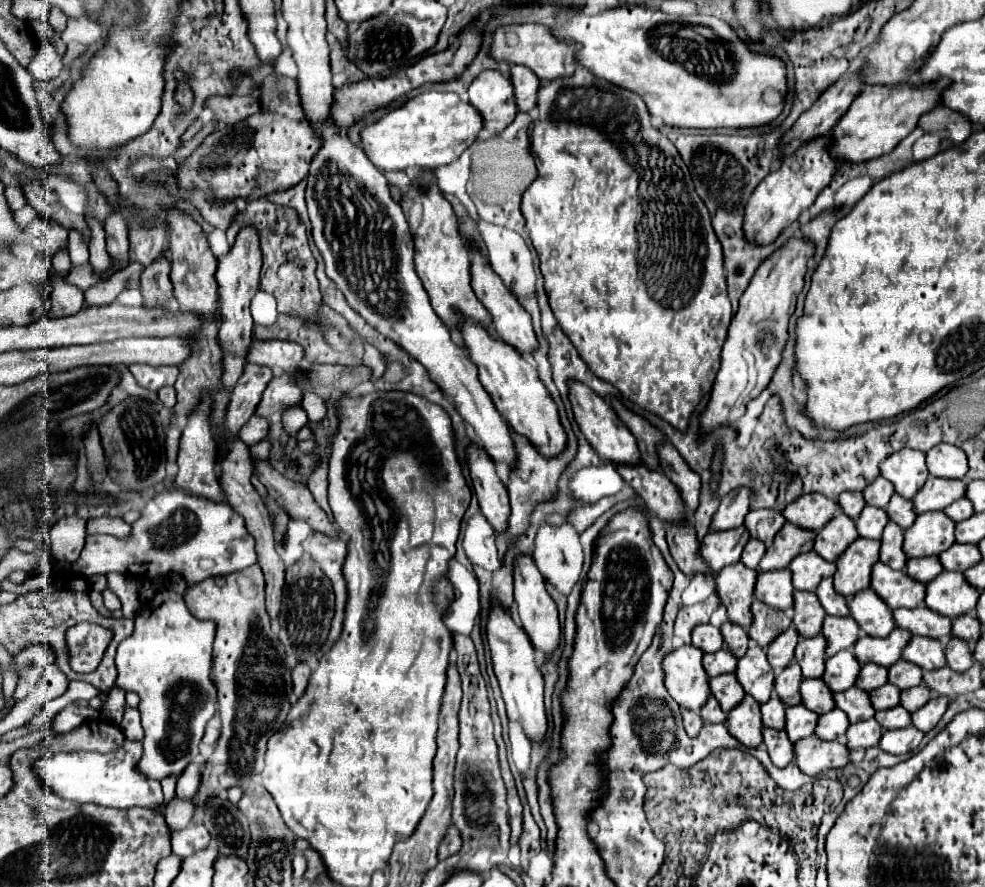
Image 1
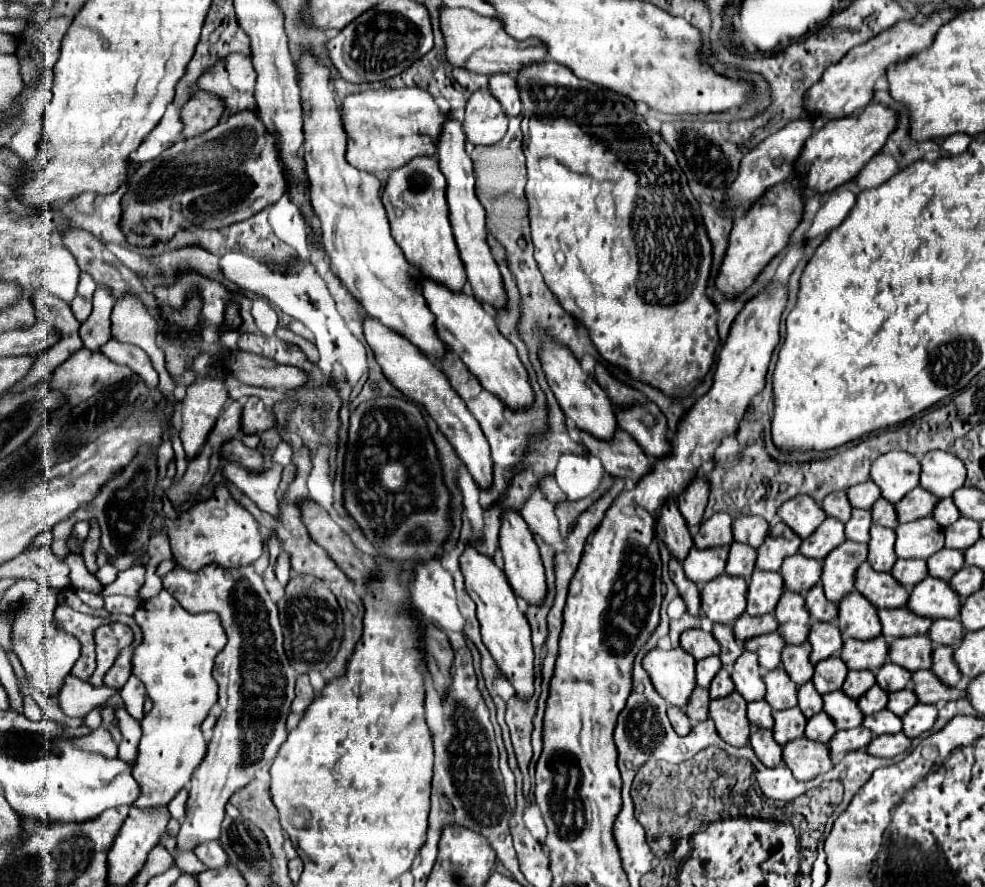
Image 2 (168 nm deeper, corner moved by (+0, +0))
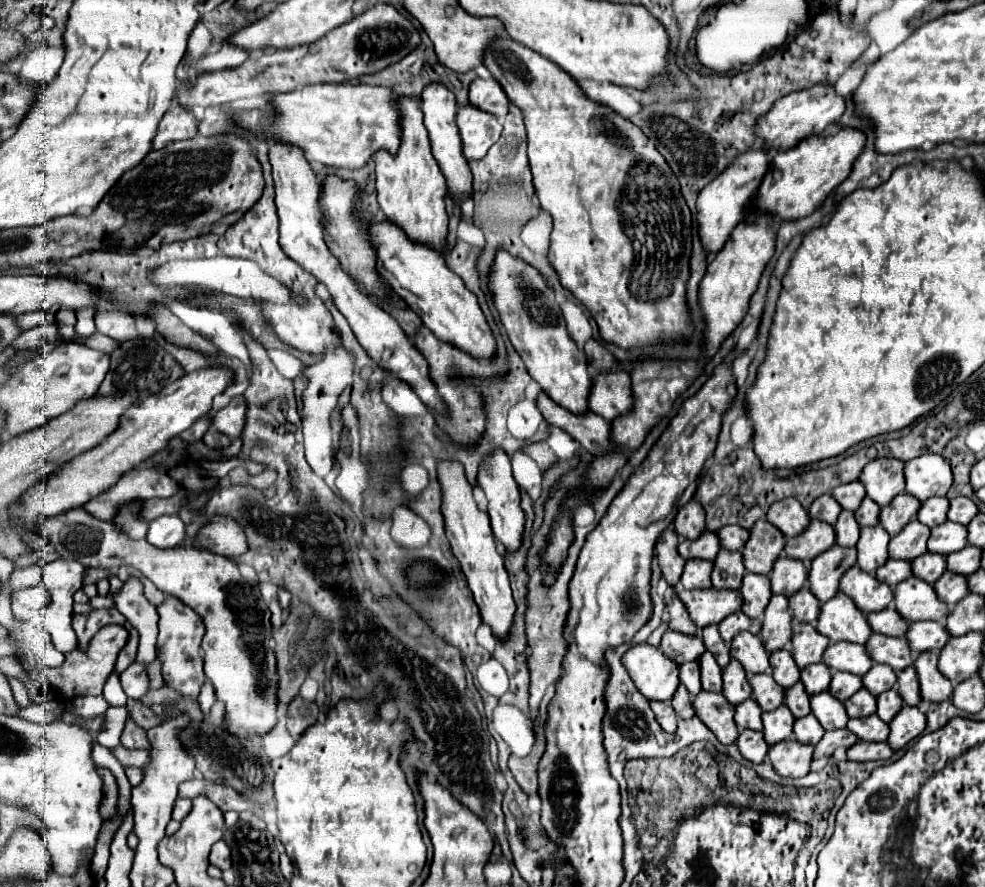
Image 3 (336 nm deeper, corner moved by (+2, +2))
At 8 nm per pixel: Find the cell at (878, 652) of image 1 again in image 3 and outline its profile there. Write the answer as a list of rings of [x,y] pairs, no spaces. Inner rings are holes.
[[[850,642],[830,644],[824,650],[822,662],[830,670],[850,672],[850,674],[858,674],[858,676],[864,676],[872,666],[872,660],[870,660],[870,656],[866,656],[866,652],[862,652],[862,646],[860,644],[850,644]]]

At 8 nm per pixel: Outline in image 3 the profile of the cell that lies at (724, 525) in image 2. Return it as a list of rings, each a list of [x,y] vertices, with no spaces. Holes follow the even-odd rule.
[[[706,530],[698,540],[694,542],[680,542],[678,546],[678,554],[684,560],[692,560],[692,558],[700,558],[700,560],[714,560],[714,556],[720,552],[718,548],[718,538],[716,532]]]

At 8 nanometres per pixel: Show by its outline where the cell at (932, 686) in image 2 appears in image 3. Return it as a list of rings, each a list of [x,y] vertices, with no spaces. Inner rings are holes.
[[[908,666],[898,674],[898,694],[908,706],[918,706],[922,702],[918,700],[918,680],[916,678],[918,676],[914,672],[914,666]]]

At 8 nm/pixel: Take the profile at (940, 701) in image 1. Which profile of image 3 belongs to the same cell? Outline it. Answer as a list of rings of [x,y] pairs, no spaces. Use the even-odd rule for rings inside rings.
[[[904,706],[888,724],[890,726],[890,736],[888,744],[892,750],[904,748],[908,742],[918,738],[922,730],[926,728],[926,716],[912,706]]]

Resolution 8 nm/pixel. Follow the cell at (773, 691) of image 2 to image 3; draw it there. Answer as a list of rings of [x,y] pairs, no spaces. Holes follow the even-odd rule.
[[[752,674],[748,676],[748,682],[752,686],[752,696],[762,712],[770,712],[782,704],[784,688],[778,688],[770,674]]]

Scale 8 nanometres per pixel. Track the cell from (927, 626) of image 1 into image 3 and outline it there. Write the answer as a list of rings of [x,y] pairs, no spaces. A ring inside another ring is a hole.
[[[884,608],[882,612],[872,612],[868,614],[868,624],[872,632],[884,634],[884,636],[904,636],[908,624],[898,616],[894,608]]]

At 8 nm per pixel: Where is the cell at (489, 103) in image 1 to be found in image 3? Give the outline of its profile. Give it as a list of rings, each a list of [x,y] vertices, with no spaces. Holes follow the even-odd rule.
[[[470,106],[458,110],[456,126],[462,138],[462,154],[466,160],[484,158],[490,146],[498,142],[502,134],[502,124],[496,116],[490,116],[488,112],[478,112],[478,108]]]

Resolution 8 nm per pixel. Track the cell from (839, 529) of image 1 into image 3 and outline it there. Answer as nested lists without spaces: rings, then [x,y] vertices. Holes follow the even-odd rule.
[[[812,520],[802,534],[786,542],[784,552],[788,558],[812,562],[818,554],[826,552],[830,546],[834,546],[834,528],[830,524],[822,524],[820,520]]]

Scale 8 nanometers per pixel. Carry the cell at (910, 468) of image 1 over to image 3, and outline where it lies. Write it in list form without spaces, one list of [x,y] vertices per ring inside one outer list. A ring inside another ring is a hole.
[[[896,458],[872,460],[864,466],[858,480],[864,484],[868,498],[878,506],[886,506],[896,494],[904,492],[904,462]]]

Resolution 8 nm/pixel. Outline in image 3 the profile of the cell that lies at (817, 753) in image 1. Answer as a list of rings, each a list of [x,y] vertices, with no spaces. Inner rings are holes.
[[[790,738],[770,746],[768,758],[782,778],[800,778],[810,772],[812,752],[814,748],[810,744],[798,744]]]

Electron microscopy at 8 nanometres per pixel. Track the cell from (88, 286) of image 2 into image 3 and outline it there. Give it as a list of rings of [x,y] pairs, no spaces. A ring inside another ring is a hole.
[[[78,310],[78,312],[76,312],[76,318],[78,318],[78,322],[76,322],[76,326],[74,326],[76,336],[88,338],[88,336],[96,334],[94,320],[92,320],[92,318],[94,318],[94,312],[90,312],[90,310]]]

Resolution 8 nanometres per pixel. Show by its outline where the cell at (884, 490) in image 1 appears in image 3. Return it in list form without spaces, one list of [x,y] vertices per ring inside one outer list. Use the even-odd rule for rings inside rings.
[[[856,480],[856,482],[848,482],[848,484],[842,484],[842,486],[836,486],[832,490],[832,496],[836,498],[836,502],[844,508],[844,510],[856,510],[858,504],[862,502],[862,498],[866,496],[862,484]]]

